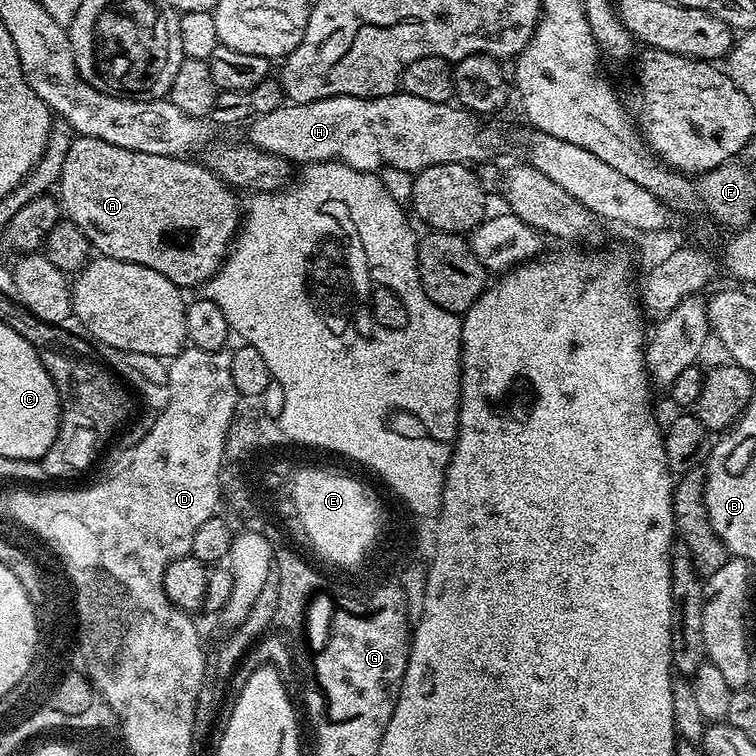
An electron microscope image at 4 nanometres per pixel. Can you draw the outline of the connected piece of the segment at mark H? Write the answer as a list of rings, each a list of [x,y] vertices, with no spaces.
[[[397,90],[391,96],[379,96],[363,100],[360,96],[335,96],[305,104],[285,103],[284,107],[265,116],[256,116],[247,125],[247,143],[261,148],[271,156],[281,156],[297,165],[316,164],[319,160],[339,160],[354,170],[379,173],[380,169],[397,168],[410,173],[439,164],[475,165],[482,160],[500,158],[506,146],[503,134],[490,124],[483,124],[479,115],[467,108],[449,102],[426,102],[426,98],[414,98],[409,92]]]

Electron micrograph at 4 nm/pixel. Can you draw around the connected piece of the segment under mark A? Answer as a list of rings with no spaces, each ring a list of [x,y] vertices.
[[[77,135],[72,141],[70,150],[66,150],[66,163],[62,166],[62,174],[58,185],[58,199],[63,215],[81,228],[82,234],[89,240],[91,247],[99,255],[109,256],[122,262],[130,262],[138,266],[146,266],[150,270],[158,270],[170,282],[174,282],[182,290],[189,290],[195,286],[202,286],[224,265],[230,245],[236,239],[236,233],[242,223],[242,200],[237,193],[210,171],[203,162],[196,164],[192,158],[178,156],[163,156],[162,154],[142,154],[134,150],[126,150],[122,146],[114,146],[114,142],[102,142],[102,138]]]

